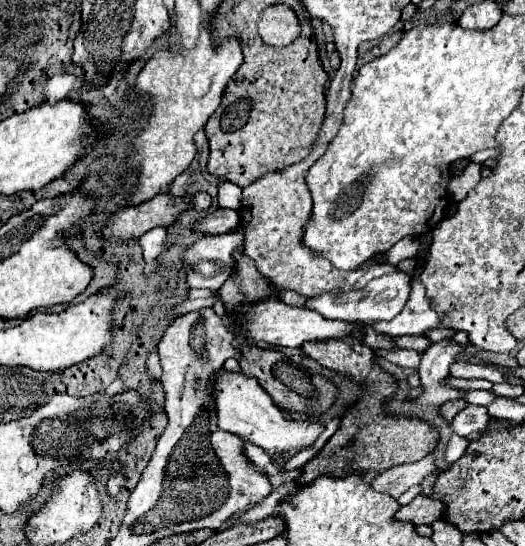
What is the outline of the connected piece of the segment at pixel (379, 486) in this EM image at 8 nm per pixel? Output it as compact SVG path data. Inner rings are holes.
M428 454L426 458L412 462L412 464L402 464L402 466L394 466L382 474L378 474L372 480L372 488L378 492L386 492L392 498L398 498L400 494L404 494L410 486L420 484L422 478L426 478L428 474L434 472L434 456Z

